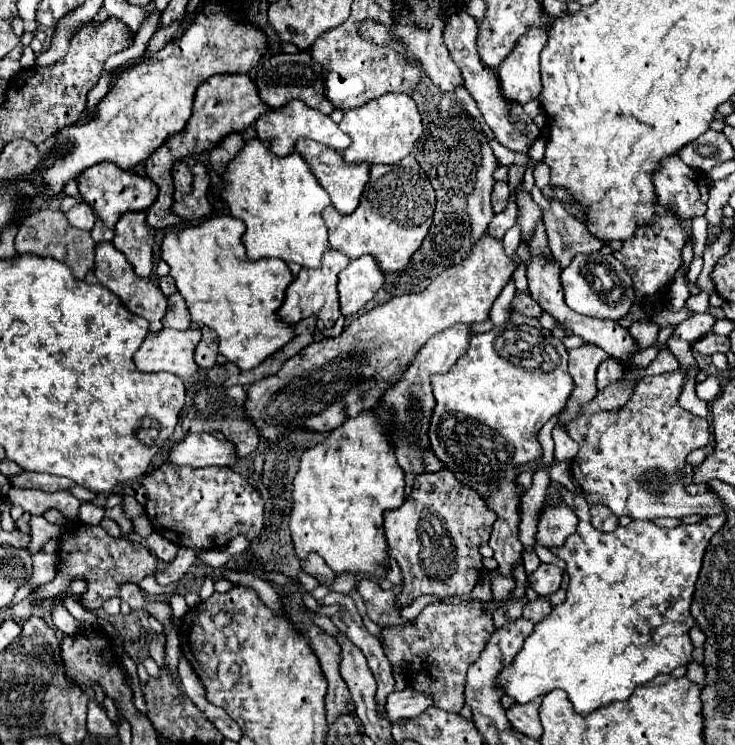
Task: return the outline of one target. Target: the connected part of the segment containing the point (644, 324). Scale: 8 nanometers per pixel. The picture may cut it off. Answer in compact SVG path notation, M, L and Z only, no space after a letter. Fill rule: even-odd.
M644 319L644 321L634 321L628 331L630 335L636 339L636 343L640 343L640 349L648 349L650 345L654 345L654 341L658 339L658 325Z

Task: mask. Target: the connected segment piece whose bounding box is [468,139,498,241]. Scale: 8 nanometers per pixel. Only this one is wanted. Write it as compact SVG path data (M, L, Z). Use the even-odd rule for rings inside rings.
M482 139L482 165L478 169L478 179L472 195L468 195L468 215L472 219L472 241L478 241L486 229L490 219L494 217L490 205L490 191L494 185L492 171L498 167L498 161L488 145L488 139Z

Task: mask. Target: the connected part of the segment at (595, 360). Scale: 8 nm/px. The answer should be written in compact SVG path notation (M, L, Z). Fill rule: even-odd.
M590 343L578 347L578 349L570 349L570 375L574 377L574 391L566 403L566 407L560 411L558 415L558 425L566 425L572 419L576 419L584 405L590 403L598 389L596 389L596 369L598 365L608 359L606 351L600 351L596 347L592 347Z

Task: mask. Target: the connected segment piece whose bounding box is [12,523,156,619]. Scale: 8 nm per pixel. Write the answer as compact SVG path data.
M70 523L70 527L62 531L62 537L58 541L58 573L54 581L48 585L32 591L24 601L14 605L12 617L28 619L32 617L34 609L44 599L52 599L58 593L66 593L70 589L70 583L74 579L84 579L88 583L86 593L76 595L80 605L88 611L98 611L100 605L110 597L120 597L120 585L122 583L138 583L148 575L156 573L156 557L146 549L144 543L124 539L124 537L110 537L100 525L84 525L84 523Z

